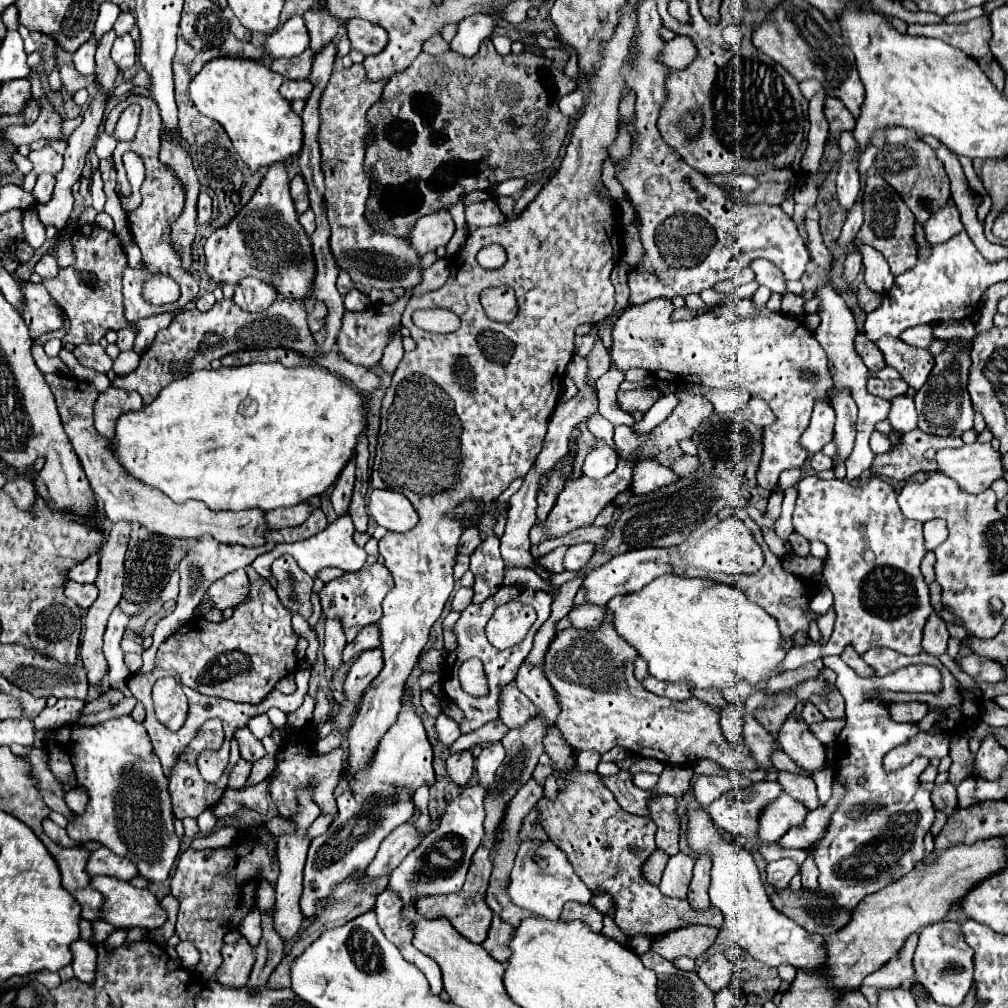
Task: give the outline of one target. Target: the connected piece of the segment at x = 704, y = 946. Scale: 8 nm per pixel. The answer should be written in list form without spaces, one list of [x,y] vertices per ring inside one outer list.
[[[712,926],[682,928],[678,932],[672,932],[672,934],[666,934],[658,940],[654,940],[652,950],[670,962],[680,956],[688,956],[688,958],[696,960],[714,944],[716,934],[718,934],[718,930]]]

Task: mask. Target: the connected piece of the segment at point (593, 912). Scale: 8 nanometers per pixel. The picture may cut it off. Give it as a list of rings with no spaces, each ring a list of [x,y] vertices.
[[[566,904],[560,920],[582,920],[590,930],[602,930],[602,914],[590,904]]]

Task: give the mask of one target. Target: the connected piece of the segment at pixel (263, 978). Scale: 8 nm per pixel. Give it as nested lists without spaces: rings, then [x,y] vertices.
[[[266,912],[262,916],[262,938],[258,942],[256,948],[256,962],[248,980],[248,986],[252,990],[258,990],[260,986],[264,986],[272,974],[272,970],[276,968],[276,964],[284,958],[282,952],[282,938],[274,932],[274,912]]]

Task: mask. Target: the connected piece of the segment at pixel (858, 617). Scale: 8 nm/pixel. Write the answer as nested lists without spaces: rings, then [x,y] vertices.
[[[806,476],[798,482],[796,488],[798,500],[794,508],[794,532],[804,536],[806,540],[820,540],[828,546],[828,560],[822,576],[834,594],[836,624],[828,642],[794,646],[786,654],[786,660],[782,660],[782,672],[796,670],[802,664],[832,654],[840,656],[846,646],[852,646],[858,654],[864,654],[868,648],[876,646],[886,646],[906,656],[920,654],[922,628],[934,610],[928,596],[928,584],[924,582],[924,576],[920,572],[920,562],[926,556],[922,522],[908,520],[898,508],[894,488],[876,476],[860,486],[852,486],[846,480],[836,478],[822,480],[818,476]]]

